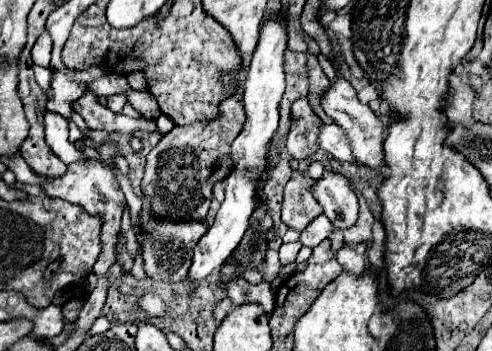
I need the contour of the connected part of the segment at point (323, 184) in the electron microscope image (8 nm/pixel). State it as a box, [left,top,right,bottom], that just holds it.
[313,172,357,230]

